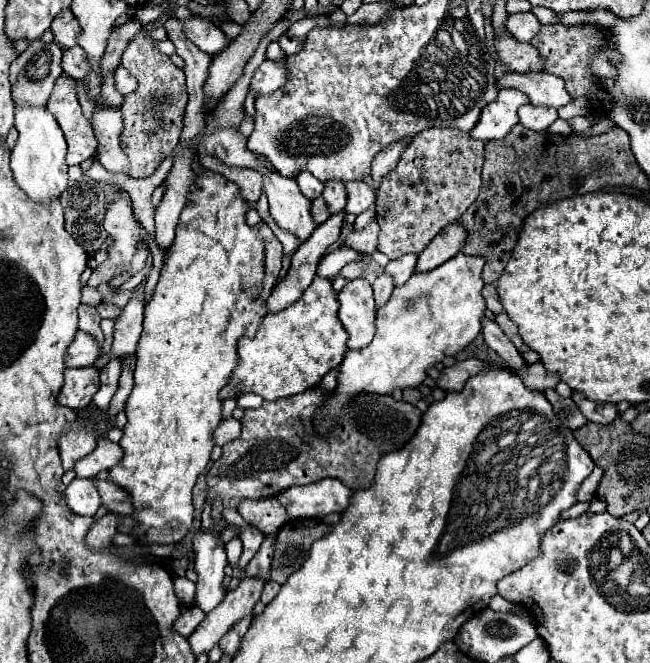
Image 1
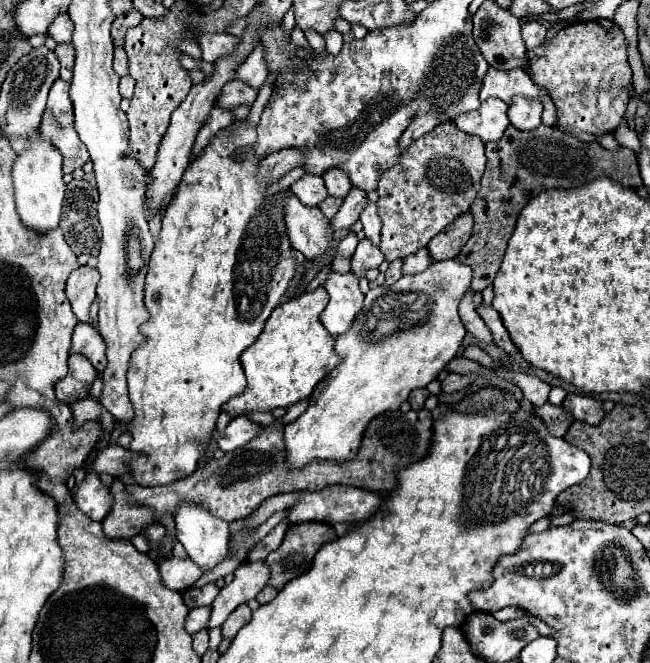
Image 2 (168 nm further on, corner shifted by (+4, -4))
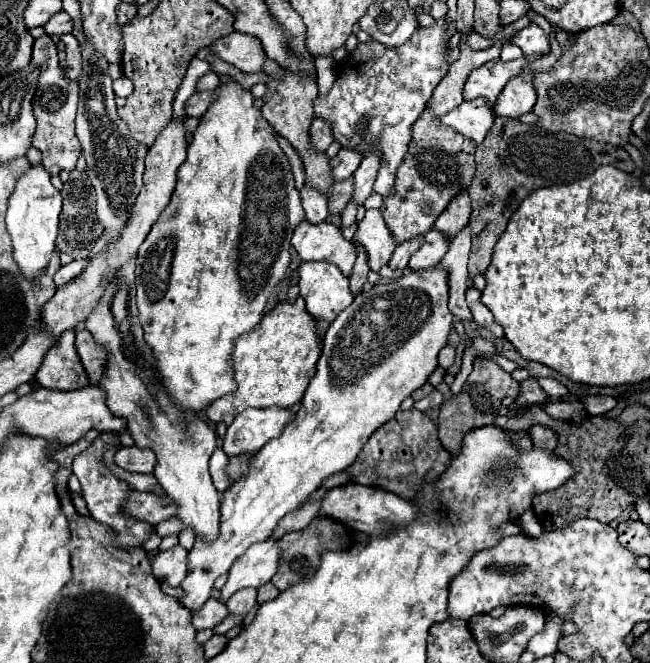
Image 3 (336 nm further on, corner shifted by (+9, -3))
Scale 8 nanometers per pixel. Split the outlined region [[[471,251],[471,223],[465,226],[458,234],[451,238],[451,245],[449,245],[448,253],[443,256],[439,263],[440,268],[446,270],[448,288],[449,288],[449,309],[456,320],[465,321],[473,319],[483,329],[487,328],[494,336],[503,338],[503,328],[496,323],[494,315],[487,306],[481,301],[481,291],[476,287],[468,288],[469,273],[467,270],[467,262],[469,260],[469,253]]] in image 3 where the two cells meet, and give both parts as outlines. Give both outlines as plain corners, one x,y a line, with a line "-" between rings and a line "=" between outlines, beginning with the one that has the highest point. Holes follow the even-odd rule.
471,223
451,238
448,253
439,263
446,270
449,288
449,309
456,320
471,320
471,312
466,303
469,273
467,262
471,251
=
470,287
466,290
466,303
468,309
471,312
472,319
483,329
487,328
494,336
503,338
504,332
503,328
496,323
494,315
487,306
481,301
481,291
477,290
476,287

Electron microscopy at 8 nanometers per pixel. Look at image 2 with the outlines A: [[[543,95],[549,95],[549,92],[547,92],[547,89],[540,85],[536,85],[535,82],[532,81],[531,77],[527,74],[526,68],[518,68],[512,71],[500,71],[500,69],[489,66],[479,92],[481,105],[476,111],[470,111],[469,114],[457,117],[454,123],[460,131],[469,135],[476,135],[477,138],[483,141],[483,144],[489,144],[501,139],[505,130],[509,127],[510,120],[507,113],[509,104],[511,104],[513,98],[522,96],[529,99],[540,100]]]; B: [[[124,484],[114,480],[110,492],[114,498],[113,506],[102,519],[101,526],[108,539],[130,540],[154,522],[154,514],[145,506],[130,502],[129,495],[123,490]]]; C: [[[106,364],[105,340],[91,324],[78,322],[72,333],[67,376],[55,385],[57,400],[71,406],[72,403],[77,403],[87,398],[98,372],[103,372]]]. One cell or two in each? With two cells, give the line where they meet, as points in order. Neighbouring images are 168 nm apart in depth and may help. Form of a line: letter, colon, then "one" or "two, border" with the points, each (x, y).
A: two, border (481, 102), (487, 98), (495, 97), (501, 98), (508, 104)
B: one
C: two, border (70, 354), (77, 353), (84, 356), (97, 372)

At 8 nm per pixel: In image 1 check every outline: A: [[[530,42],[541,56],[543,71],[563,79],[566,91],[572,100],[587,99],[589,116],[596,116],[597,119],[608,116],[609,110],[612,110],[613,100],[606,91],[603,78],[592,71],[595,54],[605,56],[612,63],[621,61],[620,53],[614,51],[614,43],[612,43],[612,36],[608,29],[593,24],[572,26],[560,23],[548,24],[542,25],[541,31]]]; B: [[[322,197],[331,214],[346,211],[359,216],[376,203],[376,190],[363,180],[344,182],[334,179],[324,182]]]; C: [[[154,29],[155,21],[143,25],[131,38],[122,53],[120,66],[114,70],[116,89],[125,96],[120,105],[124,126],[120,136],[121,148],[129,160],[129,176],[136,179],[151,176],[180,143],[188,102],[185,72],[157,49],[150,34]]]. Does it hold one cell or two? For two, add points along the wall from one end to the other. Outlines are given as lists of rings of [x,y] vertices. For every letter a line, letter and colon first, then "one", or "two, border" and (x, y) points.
A: one
B: two, border (345, 182), (346, 202), (344, 210)
C: two, border (120, 66), (124, 66), (137, 82), (136, 87), (125, 96)

